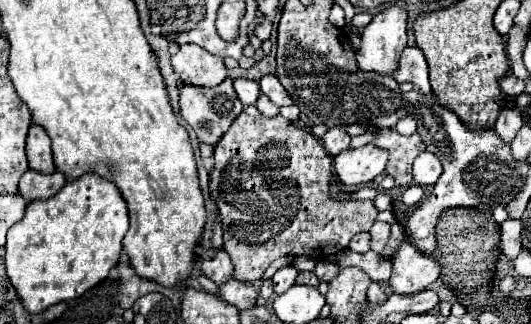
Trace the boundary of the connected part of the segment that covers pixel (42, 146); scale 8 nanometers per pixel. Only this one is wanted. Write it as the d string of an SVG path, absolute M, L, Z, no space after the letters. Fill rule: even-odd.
M32 122L30 130L28 130L28 138L26 138L26 156L30 162L30 168L50 174L54 172L54 160L52 160L52 142L50 136L46 134L46 130L42 126L38 126L36 122Z

